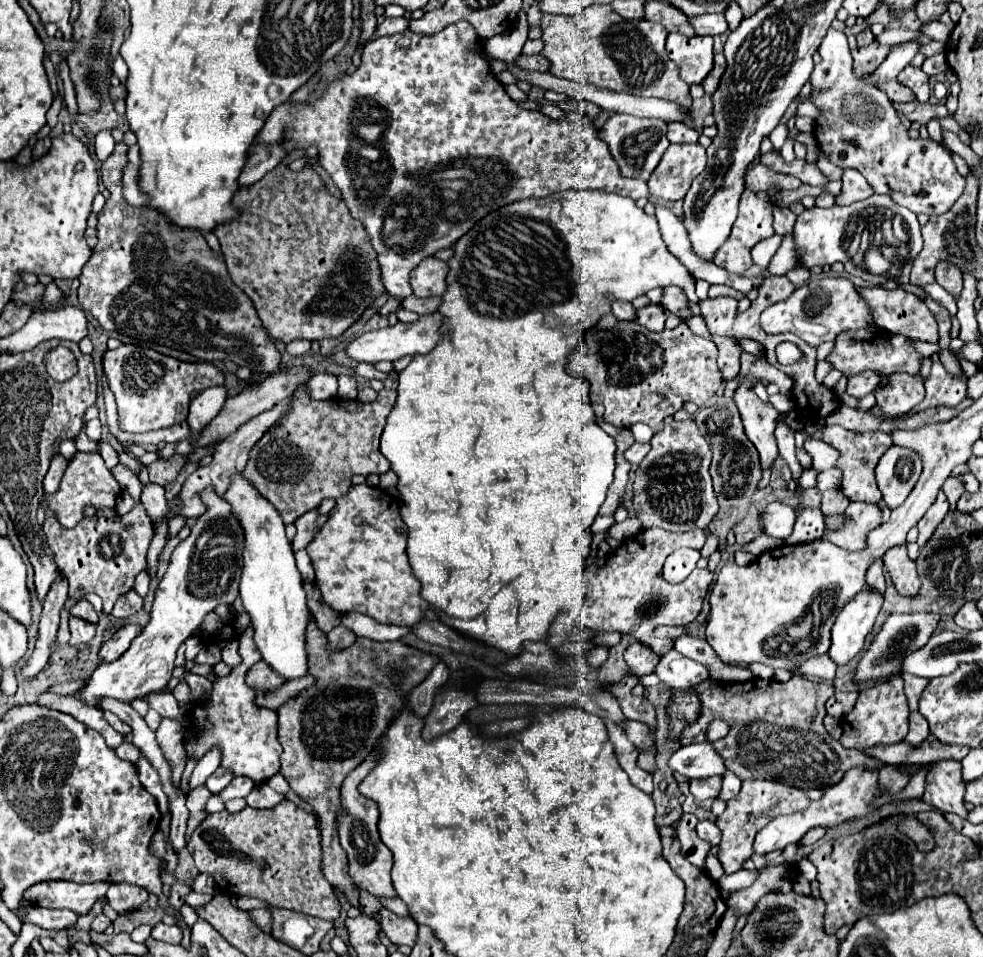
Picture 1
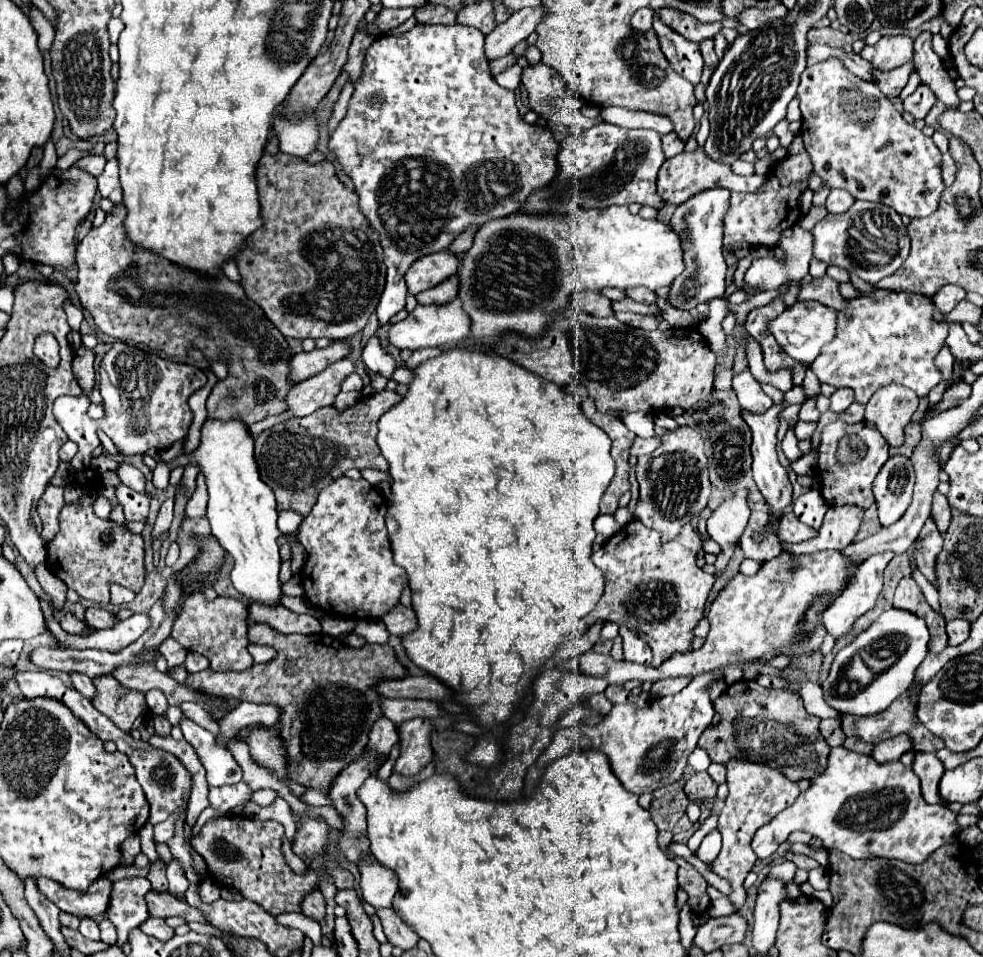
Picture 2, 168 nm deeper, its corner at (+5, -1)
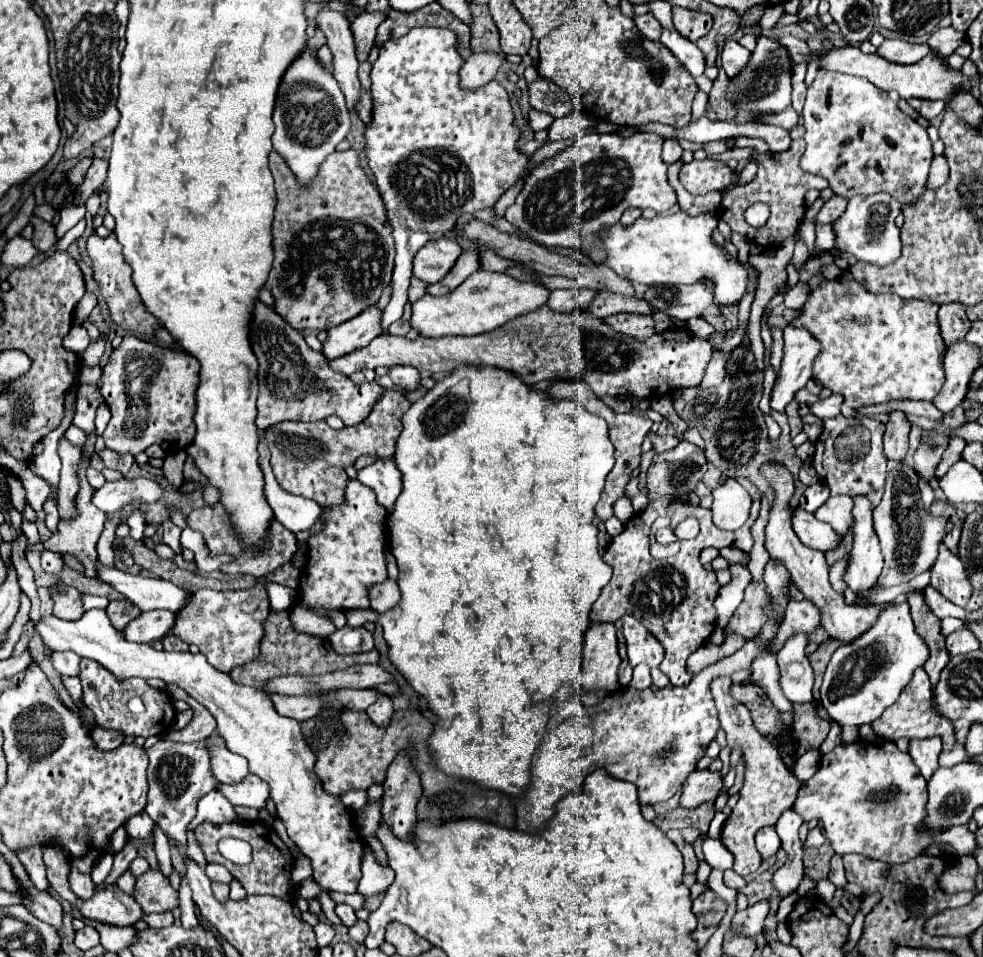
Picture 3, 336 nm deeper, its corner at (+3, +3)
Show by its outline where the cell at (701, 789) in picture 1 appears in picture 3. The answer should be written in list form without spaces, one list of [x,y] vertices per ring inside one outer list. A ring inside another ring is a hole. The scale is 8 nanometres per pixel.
[[[695,769],[683,785],[679,805],[683,809],[697,809],[707,801],[715,801],[721,791],[721,785],[723,783],[719,773],[711,773],[709,769]]]

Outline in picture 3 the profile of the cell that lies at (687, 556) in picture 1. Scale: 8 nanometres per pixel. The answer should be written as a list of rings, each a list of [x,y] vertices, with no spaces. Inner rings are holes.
[[[725,547],[721,549],[721,557],[725,557],[729,561],[729,565],[743,565],[747,567],[747,561],[749,561],[749,555],[741,549],[735,549],[735,547]]]

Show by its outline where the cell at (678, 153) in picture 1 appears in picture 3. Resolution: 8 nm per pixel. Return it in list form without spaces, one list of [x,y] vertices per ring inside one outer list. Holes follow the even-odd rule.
[[[713,159],[691,161],[691,163],[683,165],[679,171],[681,185],[693,195],[721,191],[735,179],[737,179],[737,175],[733,173],[733,169],[729,169],[723,161],[713,161]]]

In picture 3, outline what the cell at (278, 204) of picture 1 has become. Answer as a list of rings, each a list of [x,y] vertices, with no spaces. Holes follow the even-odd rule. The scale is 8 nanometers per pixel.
[[[355,149],[331,153],[309,189],[301,189],[297,181],[293,181],[293,173],[289,173],[289,167],[277,151],[271,151],[269,167],[275,177],[277,209],[273,221],[275,261],[267,279],[267,289],[275,297],[277,313],[293,329],[329,331],[331,327],[357,317],[369,305],[377,303],[383,289],[391,283],[395,267],[395,241],[391,235],[393,229],[387,221],[387,215],[383,213],[381,195],[365,175]]]

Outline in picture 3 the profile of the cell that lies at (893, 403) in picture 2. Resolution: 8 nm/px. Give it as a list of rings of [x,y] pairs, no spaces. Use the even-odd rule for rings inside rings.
[[[893,411],[889,413],[889,423],[887,423],[887,431],[883,437],[883,455],[885,459],[893,459],[893,461],[903,461],[909,449],[907,437],[909,437],[909,421],[905,417],[905,413],[901,411]]]

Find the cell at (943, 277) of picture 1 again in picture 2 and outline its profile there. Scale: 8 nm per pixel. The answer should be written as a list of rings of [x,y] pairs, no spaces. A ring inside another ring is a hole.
[[[943,285],[933,297],[935,305],[943,315],[949,313],[961,299],[965,299],[965,291],[959,285]]]

